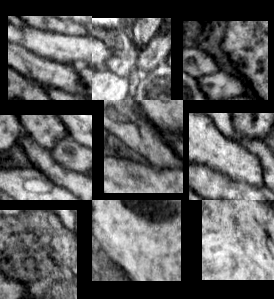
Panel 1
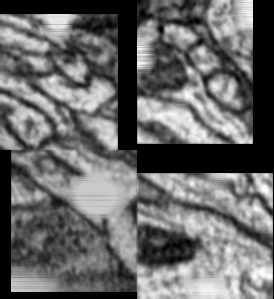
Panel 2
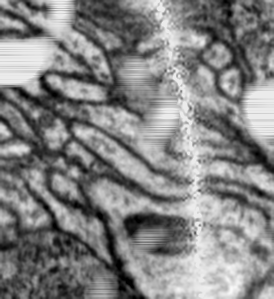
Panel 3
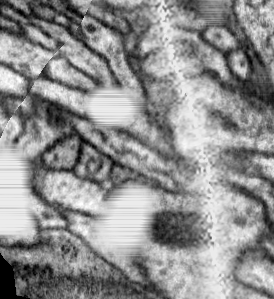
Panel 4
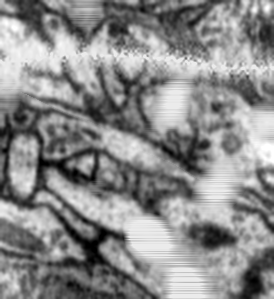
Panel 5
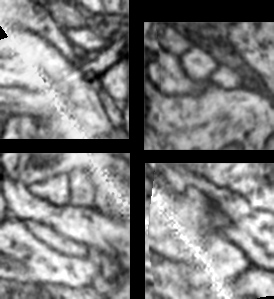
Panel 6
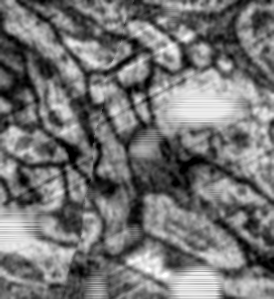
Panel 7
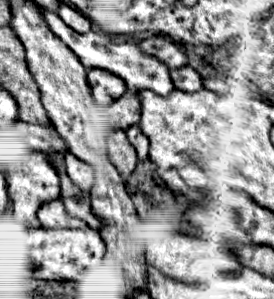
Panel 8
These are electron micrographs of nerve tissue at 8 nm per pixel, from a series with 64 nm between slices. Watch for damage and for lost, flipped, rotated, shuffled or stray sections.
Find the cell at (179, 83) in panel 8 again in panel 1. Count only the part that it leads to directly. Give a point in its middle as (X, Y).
(219, 87)

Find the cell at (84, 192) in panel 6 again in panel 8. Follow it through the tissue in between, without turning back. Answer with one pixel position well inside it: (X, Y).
(83, 176)

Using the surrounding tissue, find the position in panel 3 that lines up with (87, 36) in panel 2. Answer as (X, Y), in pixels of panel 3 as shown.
(102, 30)

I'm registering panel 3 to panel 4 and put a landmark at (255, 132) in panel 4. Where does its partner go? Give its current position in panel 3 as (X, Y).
(243, 144)

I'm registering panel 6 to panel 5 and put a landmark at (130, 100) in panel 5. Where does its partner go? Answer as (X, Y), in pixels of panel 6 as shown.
(119, 114)

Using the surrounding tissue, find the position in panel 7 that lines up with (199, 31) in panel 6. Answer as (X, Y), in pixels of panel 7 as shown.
(209, 23)

